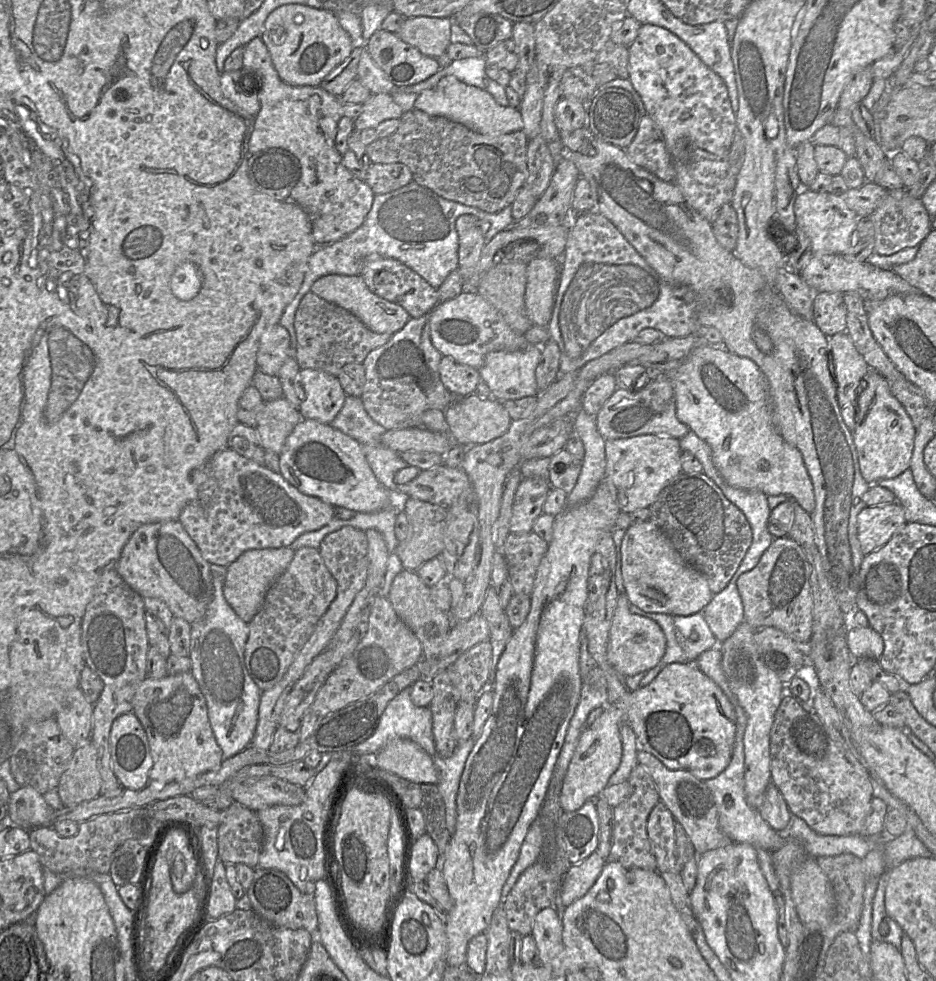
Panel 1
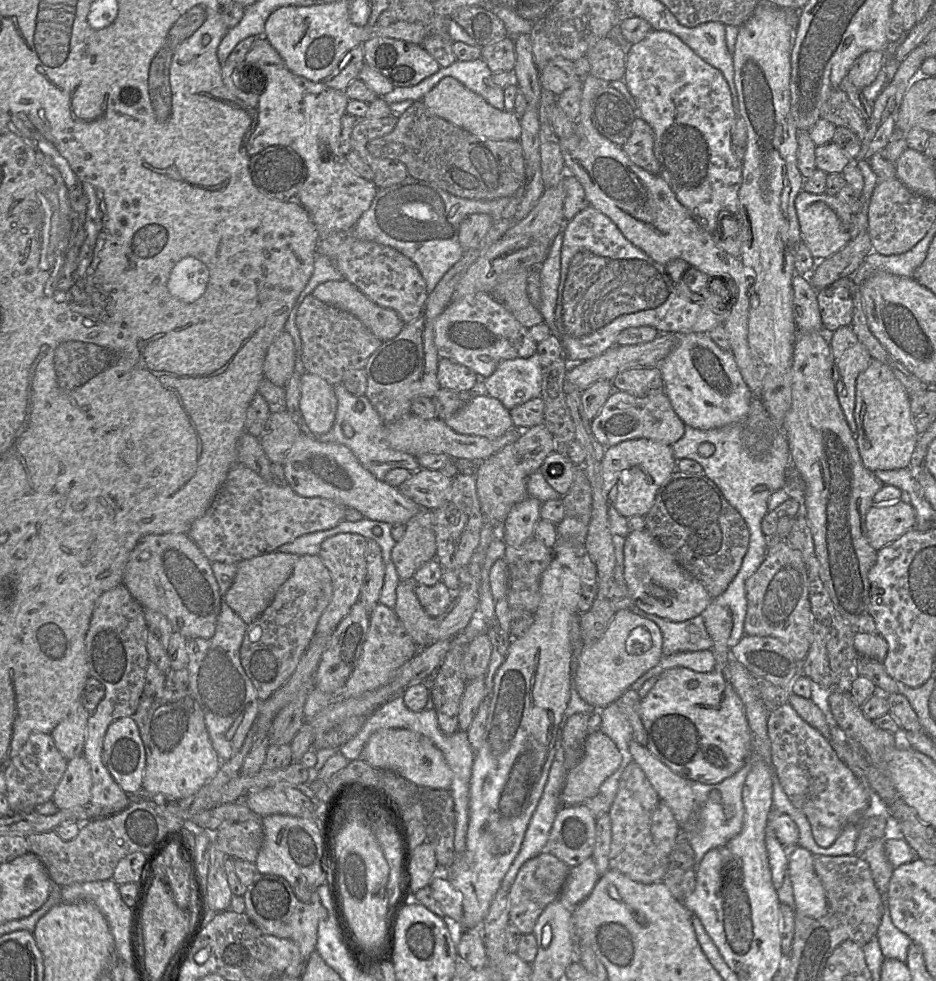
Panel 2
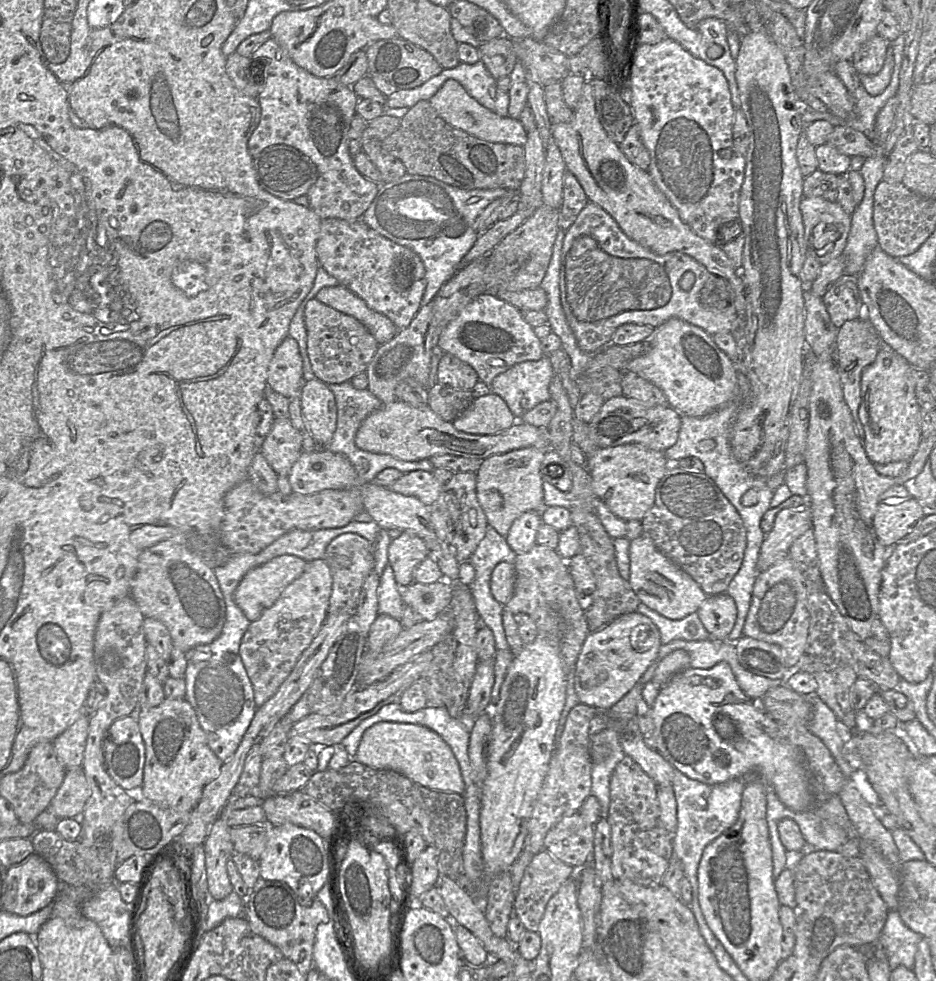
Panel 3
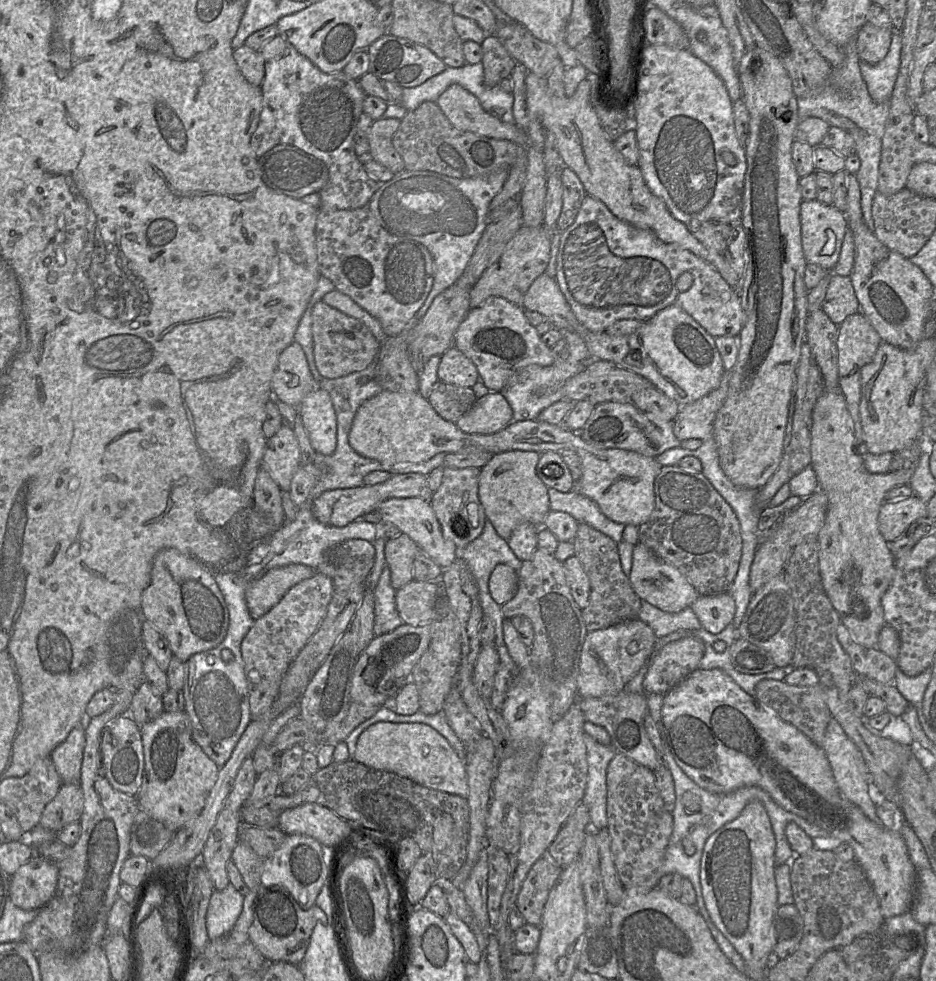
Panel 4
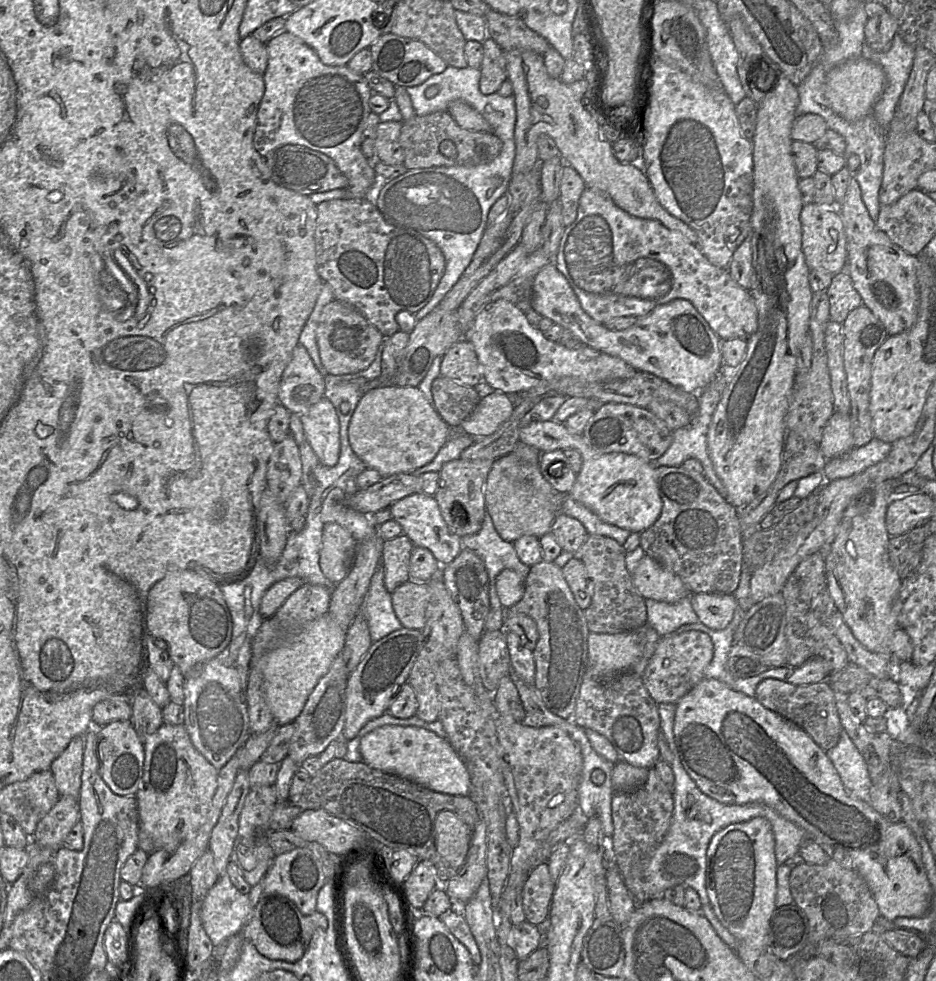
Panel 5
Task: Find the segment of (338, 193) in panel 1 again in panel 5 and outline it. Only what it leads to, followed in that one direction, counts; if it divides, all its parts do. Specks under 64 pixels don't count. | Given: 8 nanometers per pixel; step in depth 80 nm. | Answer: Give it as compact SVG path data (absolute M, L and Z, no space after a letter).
M280 31L266 43L268 61L264 78L264 94L257 112L257 125L253 137L253 146L261 156L285 144L307 147L331 158L341 173L347 178L346 193L348 199L366 199L375 189L379 189L384 180L377 177L373 162L361 151L361 136L365 122L371 112L369 99L373 91L362 74L351 71L347 65L329 66L320 60L316 52L303 40L288 31Z

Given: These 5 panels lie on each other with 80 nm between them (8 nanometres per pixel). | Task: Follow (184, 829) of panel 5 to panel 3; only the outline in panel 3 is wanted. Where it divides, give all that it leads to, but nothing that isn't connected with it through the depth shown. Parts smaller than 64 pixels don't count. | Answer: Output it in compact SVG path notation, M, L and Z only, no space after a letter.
M165 698L160 705L149 709L139 710L137 705L130 716L138 721L145 744L142 797L166 808L192 811L200 800L204 787L219 776L223 764L208 746L206 734L192 706L185 698Z

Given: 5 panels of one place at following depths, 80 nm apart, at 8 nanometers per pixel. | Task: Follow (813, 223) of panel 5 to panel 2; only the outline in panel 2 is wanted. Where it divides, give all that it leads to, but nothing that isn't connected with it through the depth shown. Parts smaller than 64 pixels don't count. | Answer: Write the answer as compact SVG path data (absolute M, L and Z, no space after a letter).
M805 190L797 195L795 208L802 241L815 260L824 260L843 249L854 238L854 214L838 196L813 194Z

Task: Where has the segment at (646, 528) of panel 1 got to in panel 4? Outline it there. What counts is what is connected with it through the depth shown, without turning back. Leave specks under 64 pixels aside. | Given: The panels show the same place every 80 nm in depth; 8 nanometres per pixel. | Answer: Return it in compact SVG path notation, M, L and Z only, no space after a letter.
M640 542L634 545L629 580L633 590L642 600L669 613L677 613L692 606L699 597L695 588L677 568L660 560Z

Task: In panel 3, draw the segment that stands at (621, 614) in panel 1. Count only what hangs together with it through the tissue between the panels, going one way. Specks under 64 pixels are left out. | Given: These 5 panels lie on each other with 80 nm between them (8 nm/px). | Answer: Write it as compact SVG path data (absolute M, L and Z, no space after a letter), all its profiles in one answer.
M623 614L607 626L590 632L578 655L574 670L574 688L579 702L598 711L607 711L639 681L658 657L661 646L656 625L646 616Z

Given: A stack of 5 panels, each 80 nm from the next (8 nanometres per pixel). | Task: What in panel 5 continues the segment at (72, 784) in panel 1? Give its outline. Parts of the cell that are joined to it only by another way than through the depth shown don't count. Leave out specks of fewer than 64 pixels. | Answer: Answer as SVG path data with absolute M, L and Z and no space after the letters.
M60 796L51 810L39 821L32 836L39 846L58 849L72 827L80 821L78 798Z

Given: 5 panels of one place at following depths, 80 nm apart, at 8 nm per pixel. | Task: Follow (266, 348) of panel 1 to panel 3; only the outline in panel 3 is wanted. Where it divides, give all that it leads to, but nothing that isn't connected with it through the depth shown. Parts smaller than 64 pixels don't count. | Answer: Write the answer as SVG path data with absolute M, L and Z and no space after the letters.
M287 336L276 348L270 362L267 376L268 389L291 399L300 397L305 382L298 343Z

